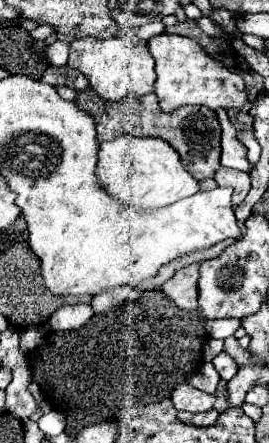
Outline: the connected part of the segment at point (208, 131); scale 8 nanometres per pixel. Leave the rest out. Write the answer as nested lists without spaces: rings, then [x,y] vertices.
[[[91,89],[77,93],[77,105],[95,117],[99,143],[111,141],[123,133],[141,135],[141,137],[147,137],[147,135],[163,137],[163,139],[167,139],[167,143],[171,143],[177,149],[177,153],[181,153],[183,165],[187,165],[187,169],[191,169],[191,173],[197,173],[199,181],[213,177],[213,173],[221,165],[221,161],[219,161],[221,127],[219,127],[219,121],[215,117],[213,109],[199,107],[199,105],[187,105],[183,109],[177,109],[175,113],[161,113],[155,93],[149,93],[147,97],[139,97],[139,99],[123,99],[123,101],[111,103],[111,101],[99,99]]]

